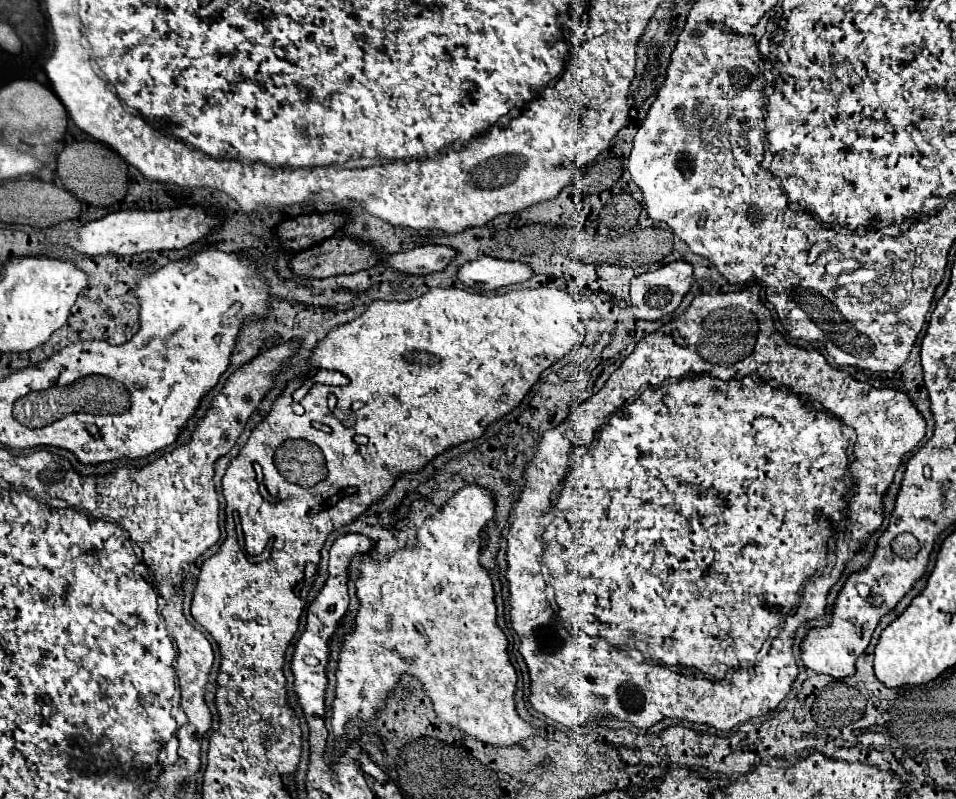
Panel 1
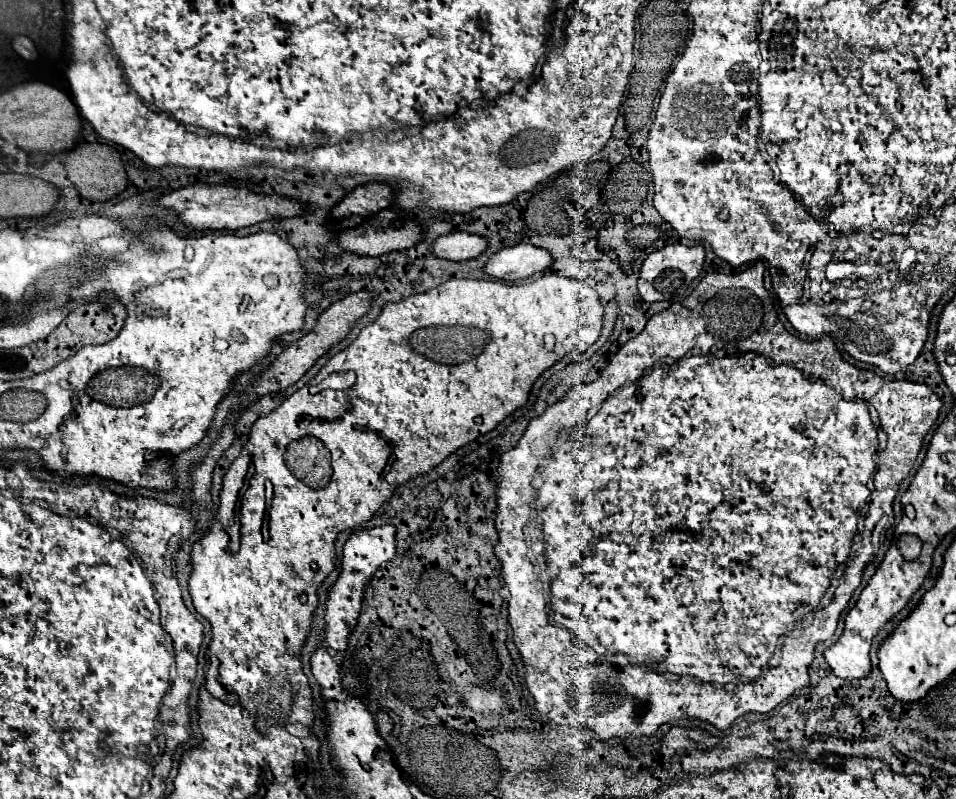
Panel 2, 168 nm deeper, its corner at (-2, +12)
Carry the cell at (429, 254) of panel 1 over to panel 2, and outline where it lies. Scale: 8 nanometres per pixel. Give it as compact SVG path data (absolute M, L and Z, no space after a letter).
M456 231L456 233L448 233L448 235L438 237L430 251L434 257L440 257L440 259L466 261L472 257L478 257L484 249L486 249L484 237Z

